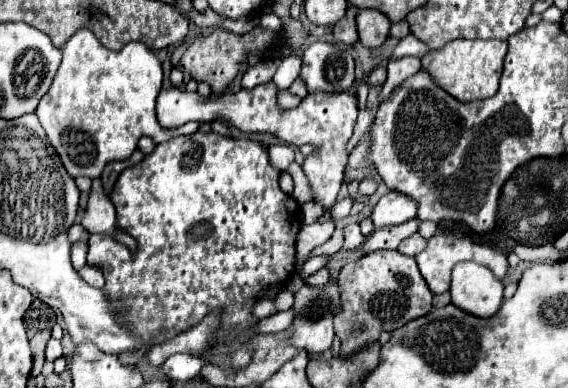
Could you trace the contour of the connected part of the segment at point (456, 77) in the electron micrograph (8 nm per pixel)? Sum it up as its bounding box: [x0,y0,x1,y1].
[423,40,507,102]

